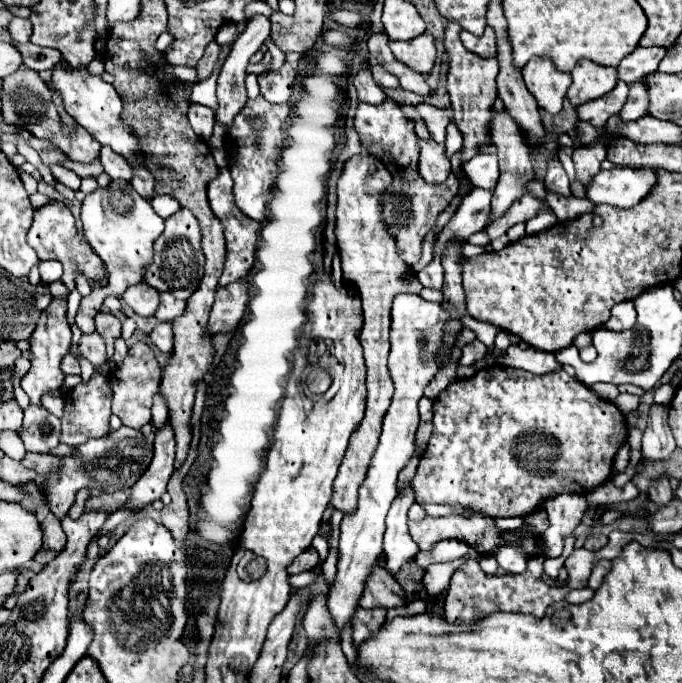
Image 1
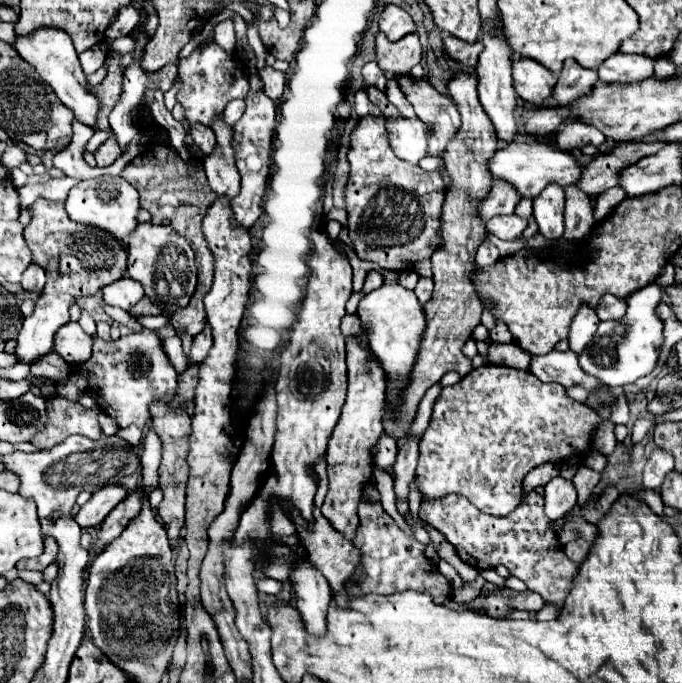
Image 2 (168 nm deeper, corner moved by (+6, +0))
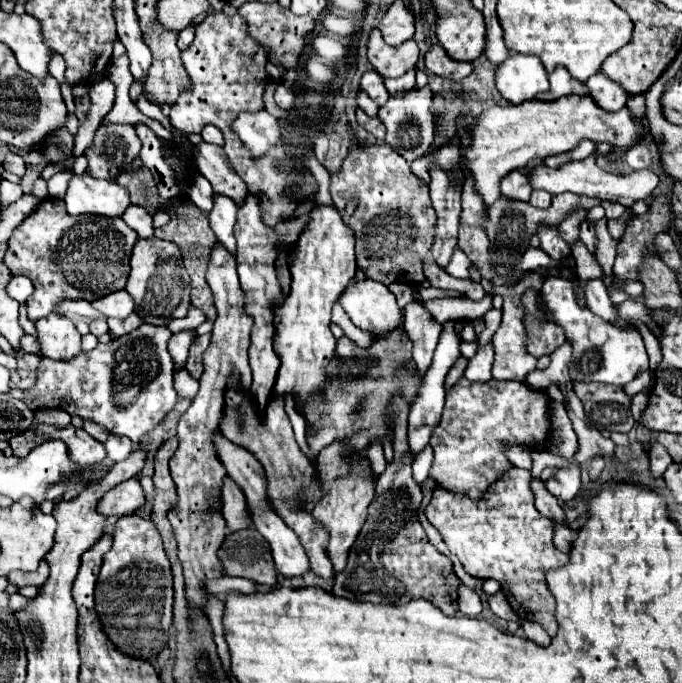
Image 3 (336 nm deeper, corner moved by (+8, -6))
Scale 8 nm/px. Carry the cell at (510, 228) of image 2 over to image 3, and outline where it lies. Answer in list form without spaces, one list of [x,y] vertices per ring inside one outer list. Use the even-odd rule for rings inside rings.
[[[564,96],[552,102],[544,100],[528,100],[520,106],[506,106],[506,108],[490,108],[486,110],[478,120],[472,130],[472,146],[468,150],[460,150],[456,142],[452,146],[444,146],[436,154],[417,158],[411,165],[411,171],[416,176],[420,176],[424,182],[430,182],[428,176],[428,162],[434,160],[442,168],[450,166],[452,162],[460,162],[460,156],[464,154],[468,158],[468,168],[472,170],[476,178],[476,190],[484,196],[486,206],[492,206],[500,198],[500,180],[516,170],[528,166],[528,162],[544,160],[546,156],[568,152],[578,146],[580,140],[588,138],[594,142],[606,142],[610,146],[620,146],[620,148],[632,148],[642,142],[642,132],[644,124],[630,112],[628,106],[618,110],[616,114],[608,114],[608,110],[600,110],[596,102],[592,102],[592,96]],[[440,152],[446,152],[444,158],[440,158]]]

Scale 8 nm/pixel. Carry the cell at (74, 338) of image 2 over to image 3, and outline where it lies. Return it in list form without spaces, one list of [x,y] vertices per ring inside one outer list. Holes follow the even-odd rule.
[[[50,314],[36,322],[40,352],[52,360],[68,360],[82,352],[82,336],[74,322],[62,314]]]

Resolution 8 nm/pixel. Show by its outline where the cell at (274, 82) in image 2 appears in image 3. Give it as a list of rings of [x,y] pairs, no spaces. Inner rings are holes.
[[[280,84],[280,86],[276,88],[276,104],[278,104],[280,108],[290,110],[290,108],[294,106],[294,98],[296,98],[296,96],[294,96],[286,86]]]

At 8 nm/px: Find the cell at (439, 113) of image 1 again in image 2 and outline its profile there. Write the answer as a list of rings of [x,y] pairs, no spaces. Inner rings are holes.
[[[394,78],[388,80],[388,84],[386,84],[386,96],[388,96],[388,100],[400,110],[402,116],[414,116],[414,108],[410,106],[406,94],[402,92],[398,80],[394,80]]]

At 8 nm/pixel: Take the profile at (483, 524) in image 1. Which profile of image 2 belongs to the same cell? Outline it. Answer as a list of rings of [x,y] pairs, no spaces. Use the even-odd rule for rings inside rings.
[[[534,490],[528,492],[526,500],[520,502],[514,512],[502,518],[480,512],[460,494],[446,494],[436,500],[422,500],[420,518],[442,532],[466,564],[474,566],[476,570],[490,570],[502,564],[508,568],[510,576],[520,578],[528,586],[528,590],[540,594],[544,602],[562,608],[578,564],[574,564],[564,554],[558,540],[558,530],[544,514],[544,498]]]

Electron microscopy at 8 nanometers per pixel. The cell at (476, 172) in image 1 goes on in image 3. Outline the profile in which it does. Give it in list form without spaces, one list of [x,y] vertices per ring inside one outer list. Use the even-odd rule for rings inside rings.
[[[597,153],[590,155],[586,160],[580,162],[568,162],[562,164],[558,168],[548,168],[544,166],[544,162],[536,164],[534,168],[528,168],[528,182],[532,188],[536,190],[546,190],[550,194],[562,194],[562,192],[574,192],[574,194],[586,194],[586,196],[596,196],[600,200],[610,200],[610,202],[620,202],[626,208],[630,208],[630,204],[634,200],[646,200],[650,198],[652,190],[658,184],[658,176],[650,170],[638,170],[626,176],[616,176],[616,174],[608,174],[604,170],[600,170],[596,166]]]

